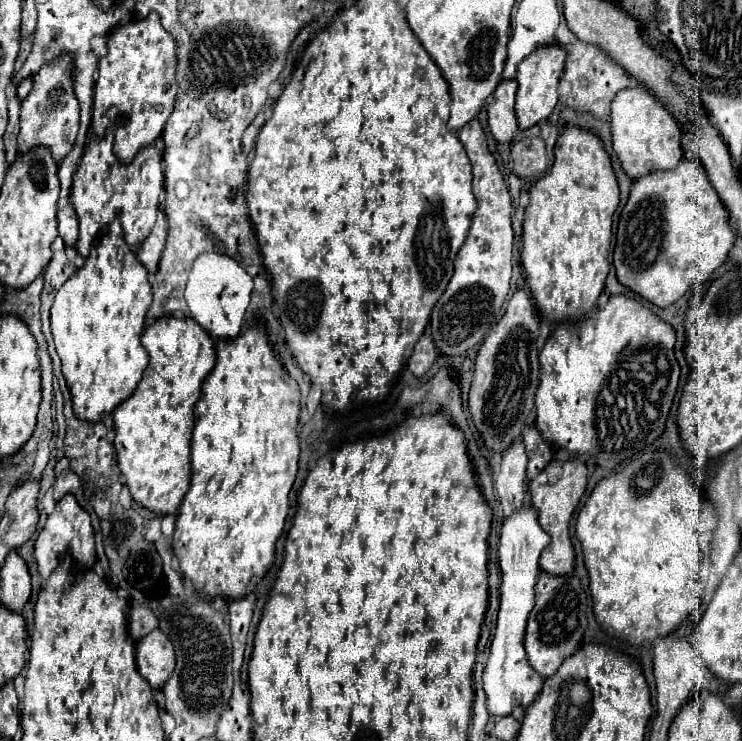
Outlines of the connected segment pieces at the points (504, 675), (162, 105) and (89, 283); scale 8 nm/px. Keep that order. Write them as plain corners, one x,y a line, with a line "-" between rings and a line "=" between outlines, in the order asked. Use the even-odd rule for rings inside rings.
525,504
521,510
513,512
505,520
499,542
499,568
501,568
501,598
499,614
495,624
495,636
489,650
489,660
483,672
483,690
487,696
489,716
503,718
513,712
515,706
527,708
543,688
543,676
531,668
523,648
523,636
527,626
527,616
535,606
535,582
539,576
539,554
549,544
549,536
541,530
537,522
537,512
531,504
=
151,14
145,20
135,20
125,26
119,26
111,32
107,38
107,56
99,60
99,80
95,84
95,108
91,118
91,132
99,138
103,138
109,130
119,132
113,134
115,138
115,154
119,156
121,164
129,164
139,148
151,146
163,132
163,126
173,110
177,94
177,82
175,82
175,40
167,34
167,30
161,26
161,20
157,14
=
115,220
95,240
83,268
79,268
55,296
55,302
51,306
51,334
57,346
57,354
63,362
67,388
73,396
73,412
81,420
101,422
103,414
111,414
115,406
119,406
133,394
133,388
143,376
149,356
139,338
145,326
145,314
151,306
151,284
147,276
147,268
125,244
121,226

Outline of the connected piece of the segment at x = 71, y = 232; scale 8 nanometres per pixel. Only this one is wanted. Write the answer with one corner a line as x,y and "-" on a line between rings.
67,204
65,208
59,208
57,230
59,230
59,236
63,238
65,246
75,246
77,234
79,234
79,220
77,220
77,214
71,204

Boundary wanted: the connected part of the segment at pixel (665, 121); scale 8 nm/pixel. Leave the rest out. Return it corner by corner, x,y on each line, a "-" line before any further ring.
629,88
621,90
611,106
611,140
613,150
621,162
623,172
637,180
655,170
671,170
683,158
681,150
681,126
673,120
673,116
651,96
645,88

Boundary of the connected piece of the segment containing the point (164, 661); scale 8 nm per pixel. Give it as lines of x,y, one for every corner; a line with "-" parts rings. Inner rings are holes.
161,630
149,632
135,642
135,664
139,674
153,686
161,688
175,668
175,650

